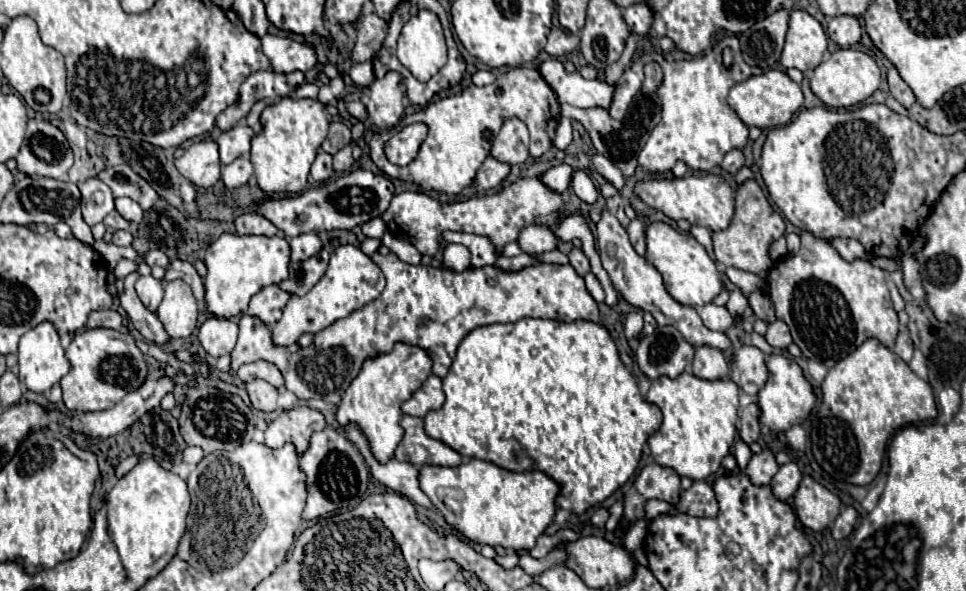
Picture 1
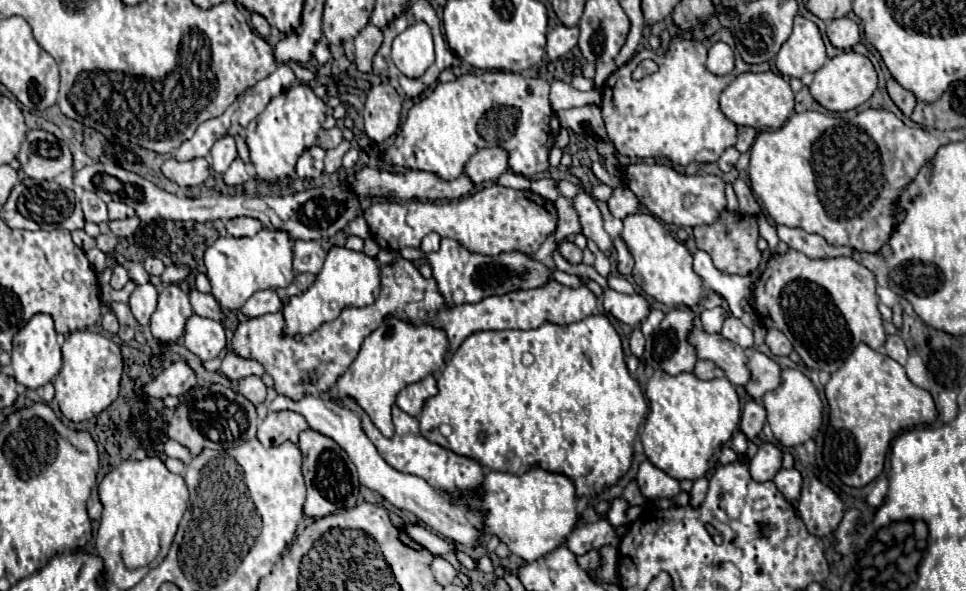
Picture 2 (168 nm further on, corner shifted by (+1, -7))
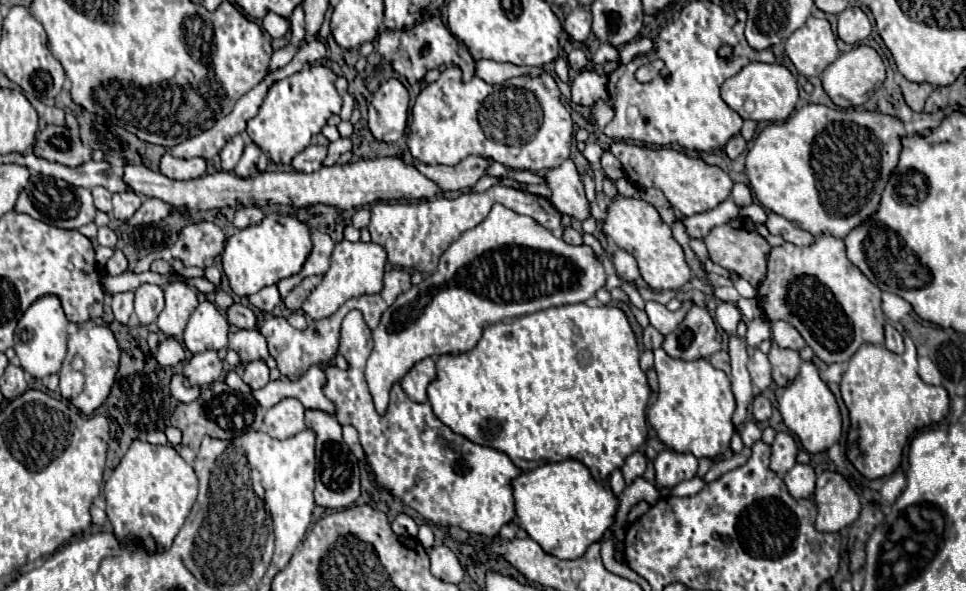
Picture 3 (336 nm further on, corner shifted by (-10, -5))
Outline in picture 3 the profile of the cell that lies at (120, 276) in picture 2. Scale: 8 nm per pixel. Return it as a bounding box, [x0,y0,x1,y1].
[105,248,127,276]

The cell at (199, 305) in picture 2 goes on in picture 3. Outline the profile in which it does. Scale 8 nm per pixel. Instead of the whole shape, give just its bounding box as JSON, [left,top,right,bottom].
[225,304,257,330]

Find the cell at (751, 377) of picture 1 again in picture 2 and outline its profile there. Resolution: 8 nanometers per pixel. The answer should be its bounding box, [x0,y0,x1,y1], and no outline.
[746,352,780,402]

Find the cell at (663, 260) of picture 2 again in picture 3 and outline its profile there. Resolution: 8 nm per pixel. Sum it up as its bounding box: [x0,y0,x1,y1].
[603,194,691,290]

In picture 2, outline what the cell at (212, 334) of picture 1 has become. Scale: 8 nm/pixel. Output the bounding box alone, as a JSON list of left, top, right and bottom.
[184,316,226,360]

